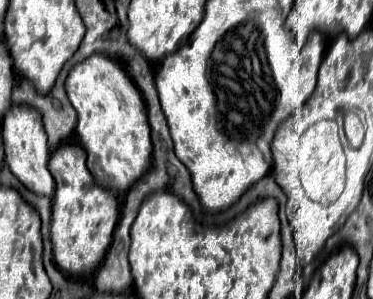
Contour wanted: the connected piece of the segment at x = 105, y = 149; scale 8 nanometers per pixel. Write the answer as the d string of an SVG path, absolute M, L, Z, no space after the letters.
M95 53L77 63L65 83L67 97L77 111L77 135L87 151L87 167L101 187L123 193L139 179L151 163L151 129L147 109L123 65L107 55Z

